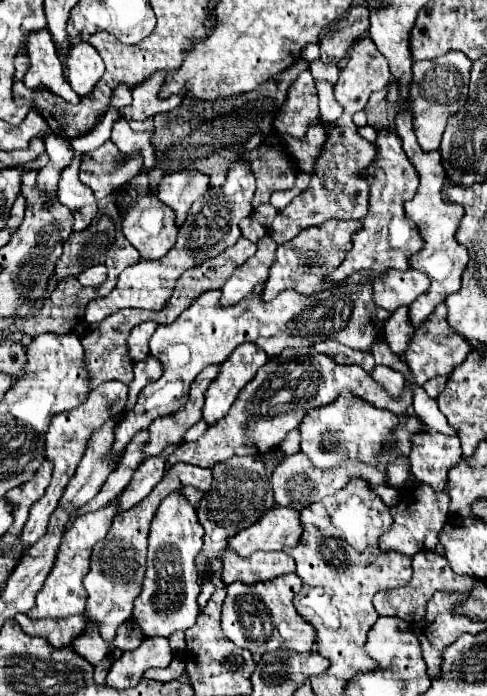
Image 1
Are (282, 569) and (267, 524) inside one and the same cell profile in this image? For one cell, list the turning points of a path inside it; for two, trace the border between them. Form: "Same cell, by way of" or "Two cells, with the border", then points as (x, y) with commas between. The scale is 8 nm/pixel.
Two cells, with the border (228, 550), (237, 553), (240, 557), (249, 557), (250, 555), (252, 555), (252, 553), (255, 553), (256, 551), (276, 552), (286, 550)

